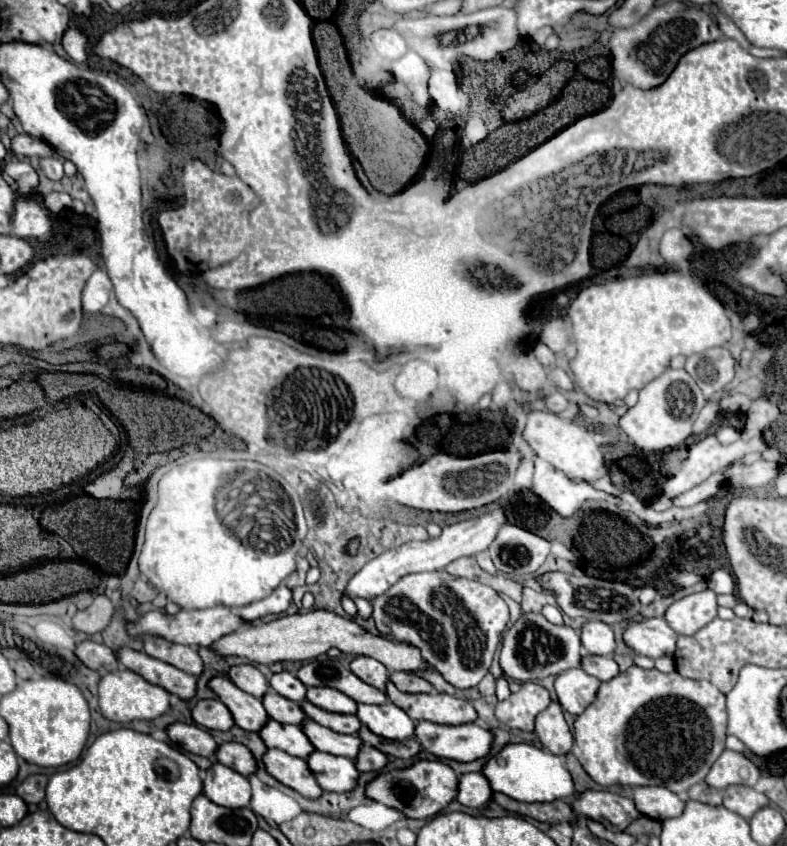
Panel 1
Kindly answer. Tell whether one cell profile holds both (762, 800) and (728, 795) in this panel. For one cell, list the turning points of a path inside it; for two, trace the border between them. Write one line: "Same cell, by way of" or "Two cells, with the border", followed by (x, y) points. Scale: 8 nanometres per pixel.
Same cell, by way of (745, 795)

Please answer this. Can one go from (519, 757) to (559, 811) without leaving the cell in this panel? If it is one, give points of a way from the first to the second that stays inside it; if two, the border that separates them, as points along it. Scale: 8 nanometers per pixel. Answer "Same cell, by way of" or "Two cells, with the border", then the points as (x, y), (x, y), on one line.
Two cells, with the border (496, 793), (502, 792), (503, 794), (509, 796), (509, 798), (513, 798), (513, 800), (528, 803), (549, 803), (560, 799), (565, 799)

